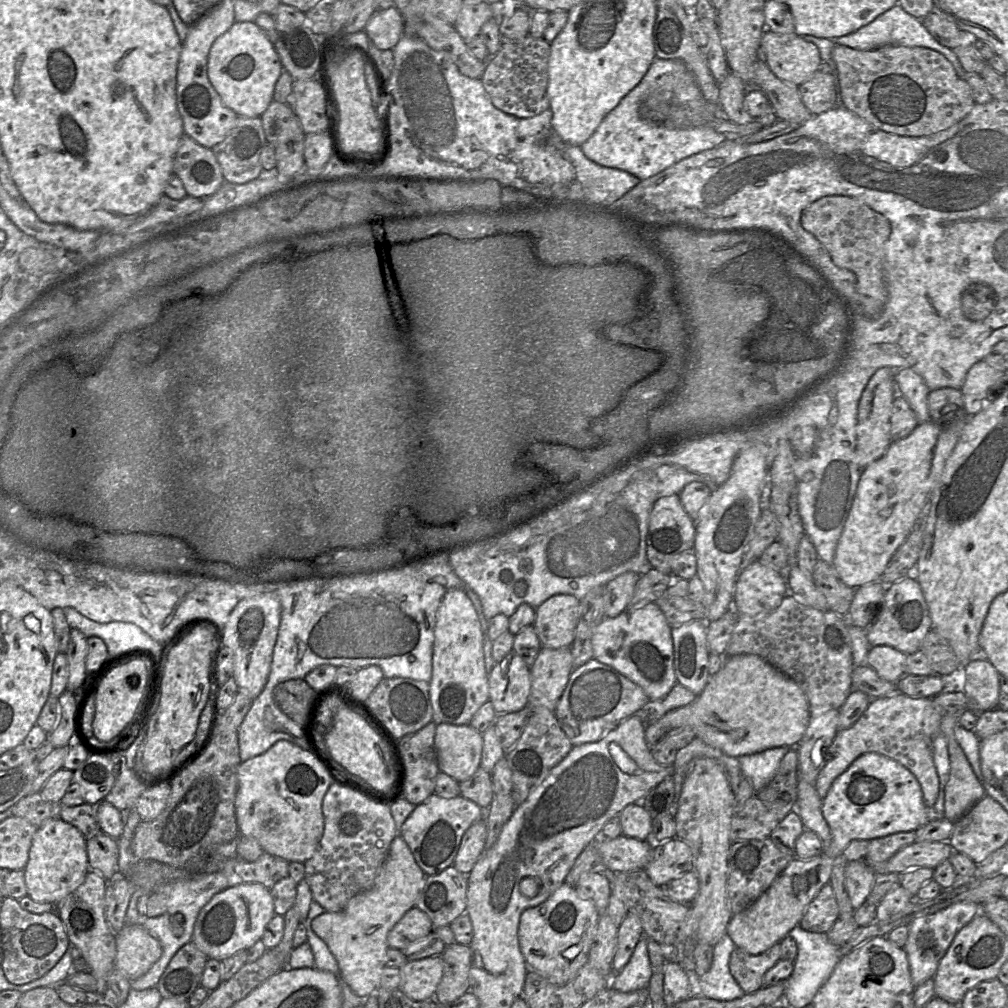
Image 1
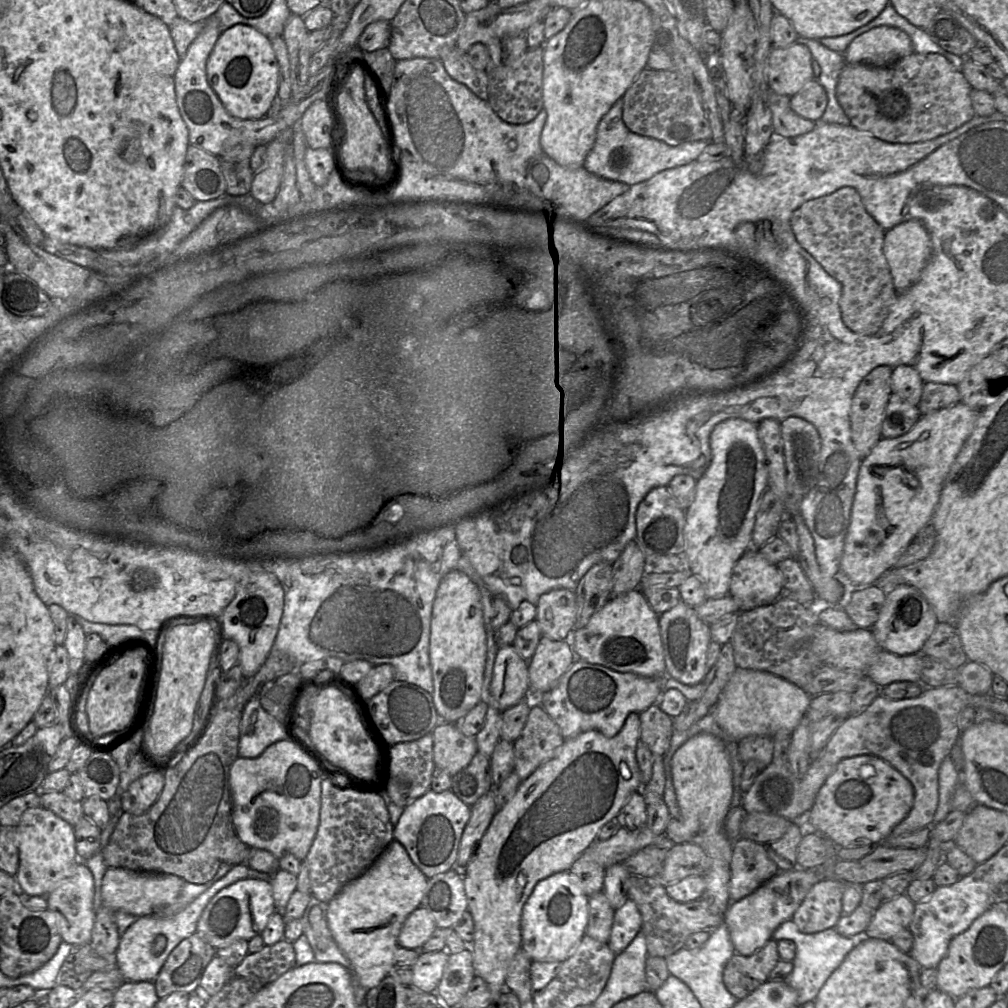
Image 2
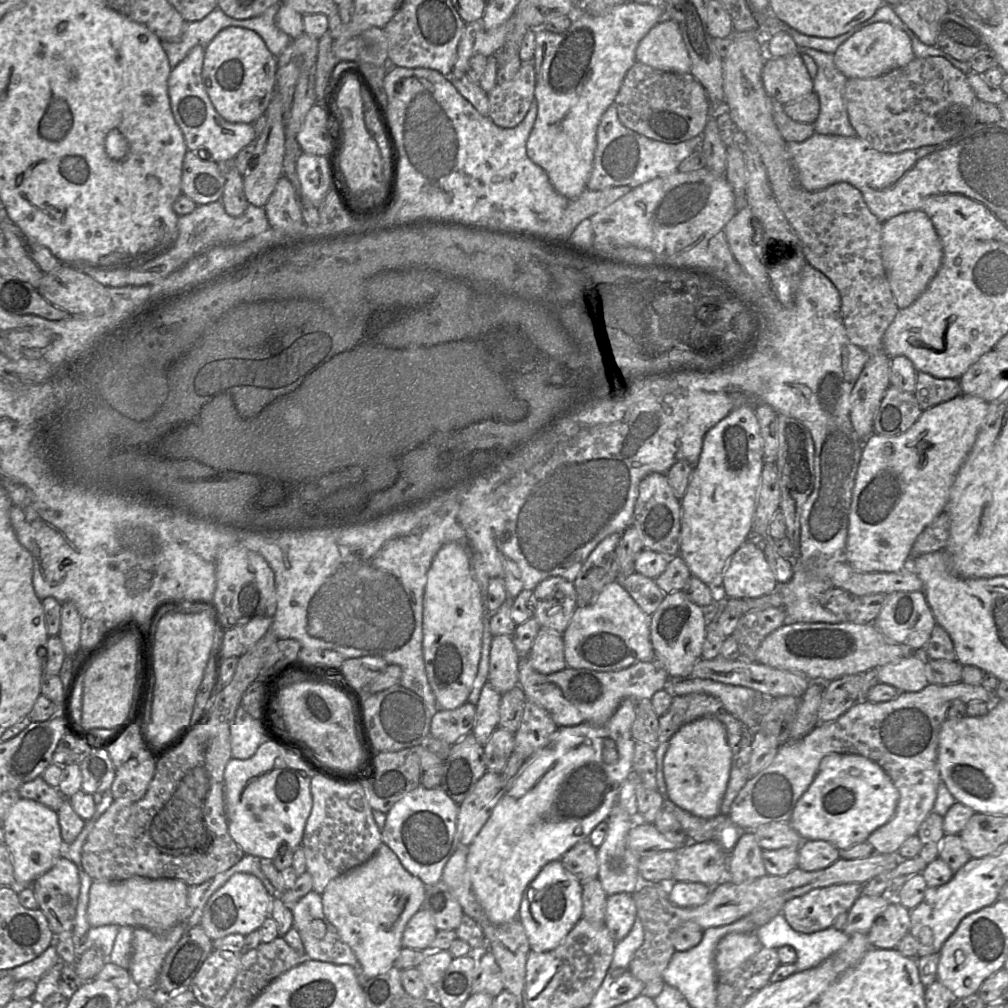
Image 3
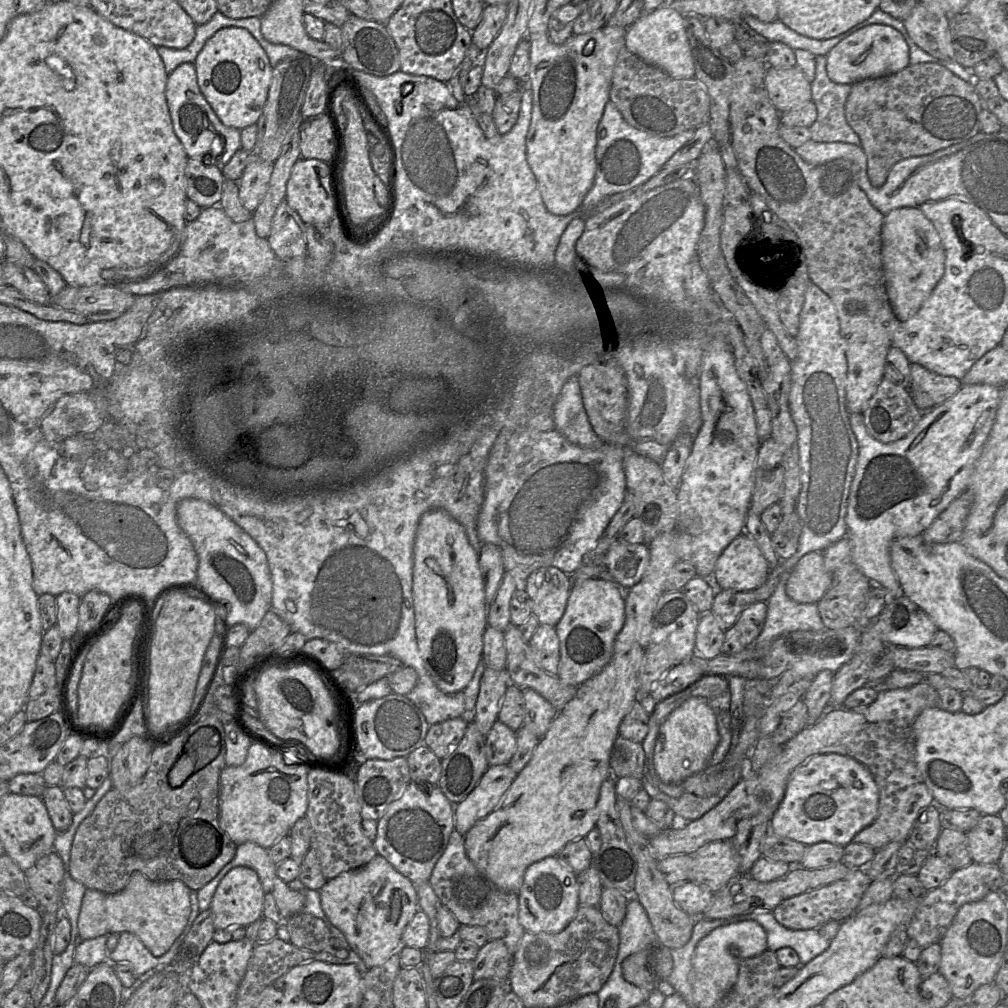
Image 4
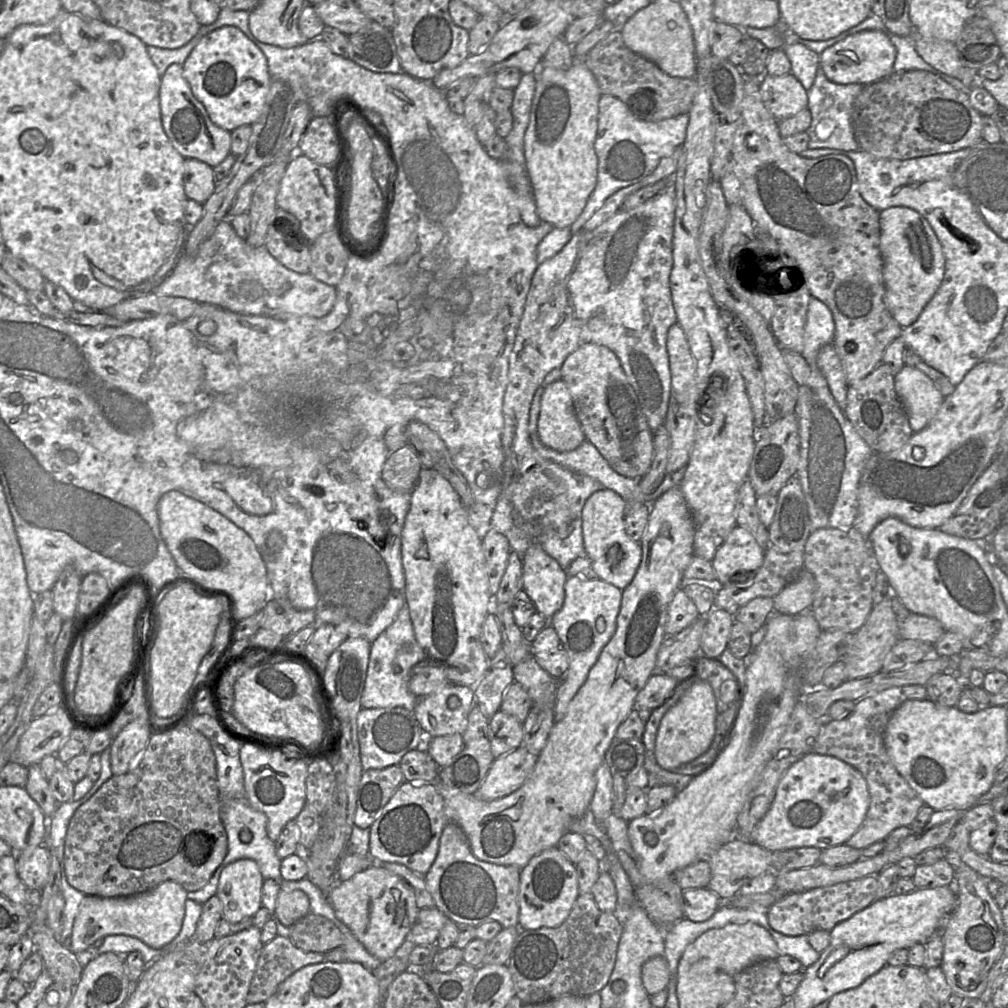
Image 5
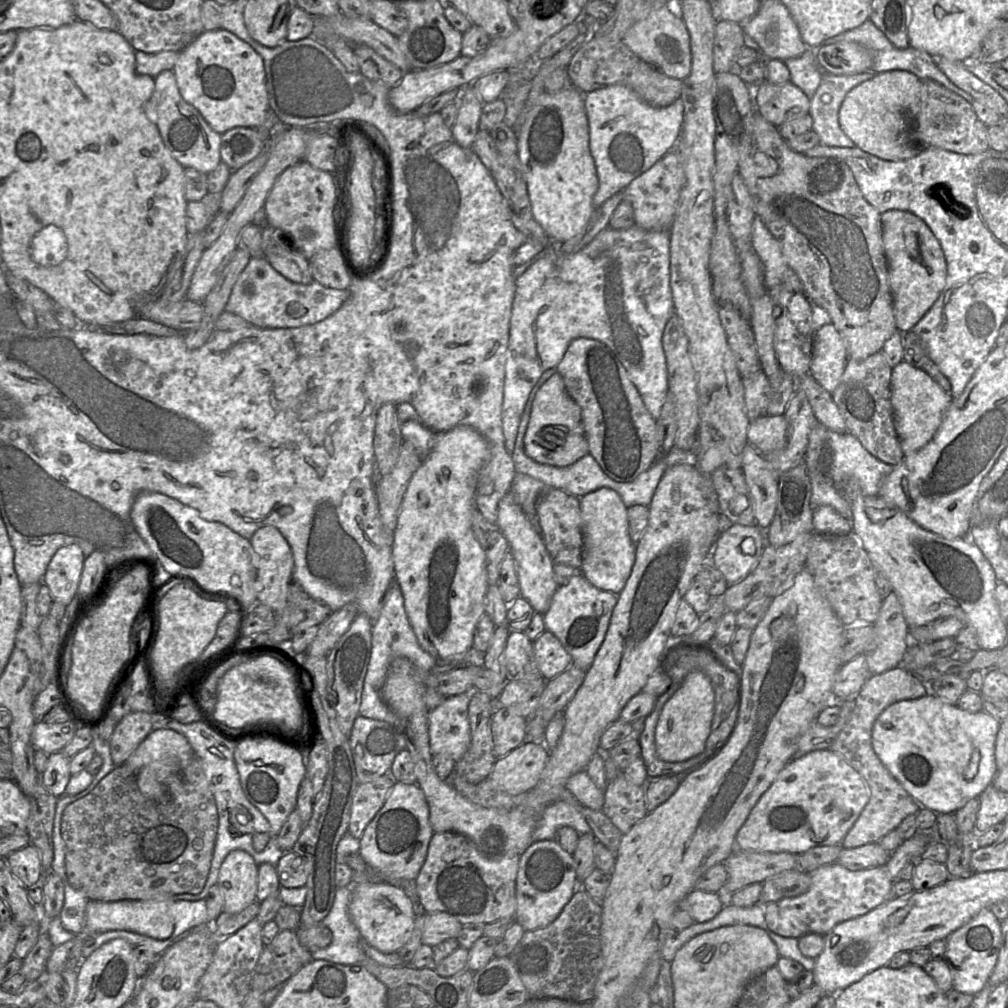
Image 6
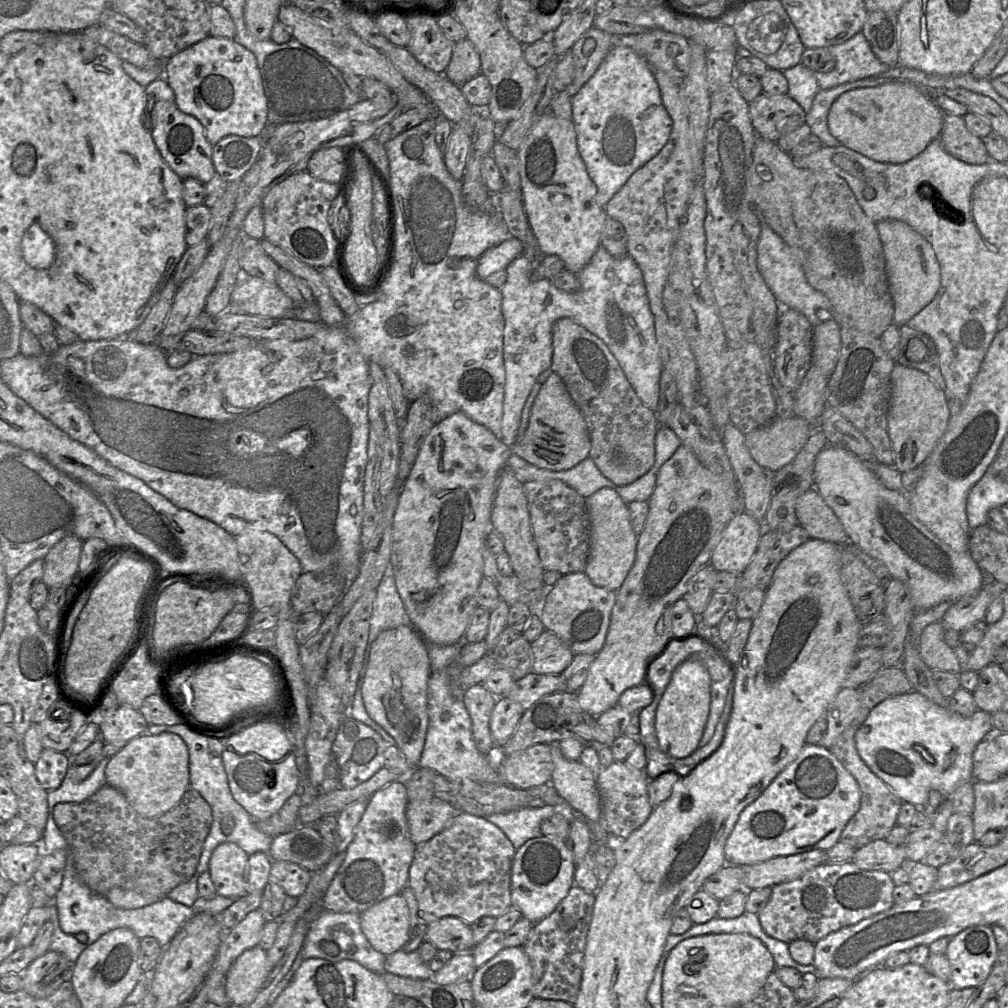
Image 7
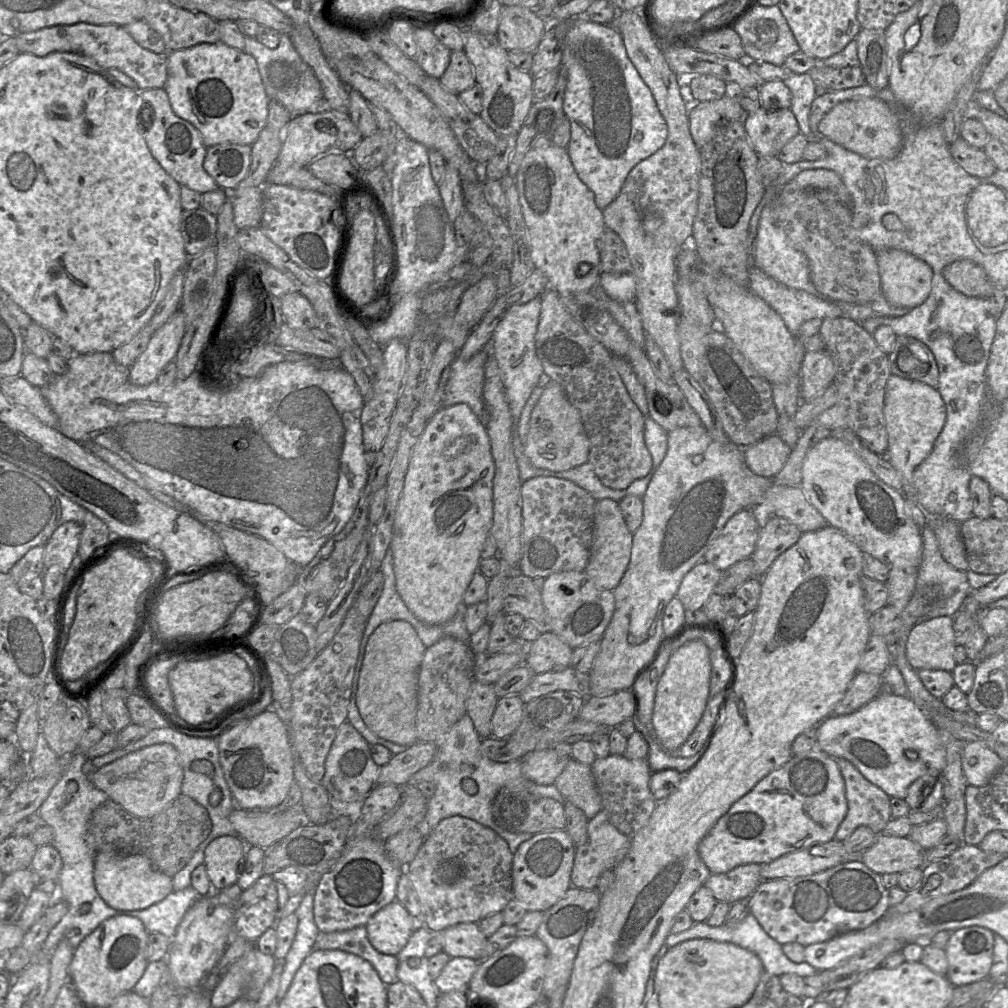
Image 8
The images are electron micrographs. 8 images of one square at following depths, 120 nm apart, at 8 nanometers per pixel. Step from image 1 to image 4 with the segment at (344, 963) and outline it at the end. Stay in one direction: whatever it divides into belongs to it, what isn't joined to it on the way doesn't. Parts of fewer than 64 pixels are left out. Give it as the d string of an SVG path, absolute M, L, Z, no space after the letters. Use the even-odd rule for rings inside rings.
M378 854L366 865L328 880L319 892L324 913L344 934L349 945L369 969L383 965L392 955L399 953L403 945L403 932L419 910L416 885Z

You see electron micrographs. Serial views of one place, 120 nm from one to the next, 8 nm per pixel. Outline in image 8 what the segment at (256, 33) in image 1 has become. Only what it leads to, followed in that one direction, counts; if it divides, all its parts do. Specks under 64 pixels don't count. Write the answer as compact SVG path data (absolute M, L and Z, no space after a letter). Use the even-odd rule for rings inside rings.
M219 41L171 51L165 57L168 77L164 88L172 110L178 117L196 127L207 148L222 143L252 146L256 142L268 118L269 96L253 56Z

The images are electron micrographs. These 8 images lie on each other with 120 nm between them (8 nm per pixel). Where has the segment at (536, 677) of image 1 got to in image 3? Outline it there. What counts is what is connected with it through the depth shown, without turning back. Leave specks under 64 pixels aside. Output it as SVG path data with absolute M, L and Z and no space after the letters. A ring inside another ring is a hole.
M540 627L528 657L532 667L542 674L552 674L566 668L562 634Z

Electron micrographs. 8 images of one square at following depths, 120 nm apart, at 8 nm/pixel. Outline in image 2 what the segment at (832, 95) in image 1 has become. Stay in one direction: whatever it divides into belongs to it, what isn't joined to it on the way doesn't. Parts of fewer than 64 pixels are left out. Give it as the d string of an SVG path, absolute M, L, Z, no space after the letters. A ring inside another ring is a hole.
M812 80L795 96L791 97L790 107L800 117L818 122L823 116L828 103L825 89Z

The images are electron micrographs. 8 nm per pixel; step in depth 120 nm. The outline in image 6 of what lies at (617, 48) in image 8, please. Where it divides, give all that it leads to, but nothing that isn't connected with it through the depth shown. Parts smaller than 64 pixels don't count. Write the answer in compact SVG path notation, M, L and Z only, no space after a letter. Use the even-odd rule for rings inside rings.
M620 84L584 94L590 151L599 179L593 205L598 208L677 148L684 123L684 104L678 99L667 107L652 107L631 88Z

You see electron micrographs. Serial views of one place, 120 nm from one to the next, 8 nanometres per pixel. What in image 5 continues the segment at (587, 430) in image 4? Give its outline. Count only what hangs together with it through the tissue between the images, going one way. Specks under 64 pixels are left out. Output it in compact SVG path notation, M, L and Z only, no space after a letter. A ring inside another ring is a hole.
M555 368L551 370L544 378L541 384L542 387L538 387L538 389L536 390L534 394L534 397L531 403L531 408L530 408L530 413L529 413L529 422L528 422L528 433L529 433L529 438L530 438L533 448L544 459L557 463L573 472L577 472L580 474L590 476L596 479L597 481L599 481L603 485L604 488L614 490L625 501L631 501L632 493L635 490L635 488L637 487L641 478L628 478L628 477L618 474L616 471L614 471L611 468L608 462L600 454L598 449L589 440L585 439L584 442L578 448L576 448L575 450L569 451L569 452L555 451L545 446L541 442L539 435L538 435L538 418L539 418L539 412L540 412L540 407L541 407L541 398L542 398L543 392L546 389L546 387L549 384L551 384L552 382L555 382L560 379L562 379L561 369Z

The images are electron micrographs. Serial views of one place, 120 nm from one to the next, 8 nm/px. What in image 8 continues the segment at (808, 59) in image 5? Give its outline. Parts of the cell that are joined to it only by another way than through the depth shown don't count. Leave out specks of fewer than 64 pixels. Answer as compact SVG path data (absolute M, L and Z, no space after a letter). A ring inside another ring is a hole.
M789 73L784 83L792 94L791 110L799 125L800 133L811 131L809 116L812 103L817 96L816 86L808 73Z

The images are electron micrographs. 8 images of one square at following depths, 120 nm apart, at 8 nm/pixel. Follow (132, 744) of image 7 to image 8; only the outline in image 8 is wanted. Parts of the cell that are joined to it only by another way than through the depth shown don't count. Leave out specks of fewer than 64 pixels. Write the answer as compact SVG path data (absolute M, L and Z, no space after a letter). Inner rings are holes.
M164 743L154 744L129 753L86 775L97 789L105 792L109 799L122 806L128 813L138 818L151 818L181 794L184 769L177 750L172 745Z

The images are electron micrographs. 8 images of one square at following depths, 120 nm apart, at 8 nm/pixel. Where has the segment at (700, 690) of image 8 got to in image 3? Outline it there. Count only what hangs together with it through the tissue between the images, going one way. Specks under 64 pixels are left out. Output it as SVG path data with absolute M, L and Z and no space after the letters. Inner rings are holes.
M703 717L683 725L670 739L664 756L663 772L667 796L685 811L713 818L720 814L730 777L732 750L723 724L713 717Z

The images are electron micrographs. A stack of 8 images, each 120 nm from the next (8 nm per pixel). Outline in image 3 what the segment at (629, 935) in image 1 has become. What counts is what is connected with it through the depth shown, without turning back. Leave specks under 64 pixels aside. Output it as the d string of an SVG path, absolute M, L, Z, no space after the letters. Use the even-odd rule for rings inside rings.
M617 893L607 897L604 924L616 943L628 935L636 916L632 894Z

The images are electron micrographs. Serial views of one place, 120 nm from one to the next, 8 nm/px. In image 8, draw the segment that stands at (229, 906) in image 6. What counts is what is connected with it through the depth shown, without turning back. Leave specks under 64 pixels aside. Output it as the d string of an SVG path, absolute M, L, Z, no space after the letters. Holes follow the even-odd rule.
M224 835L209 843L204 853L212 889L219 892L237 883L244 868L247 844L237 835Z

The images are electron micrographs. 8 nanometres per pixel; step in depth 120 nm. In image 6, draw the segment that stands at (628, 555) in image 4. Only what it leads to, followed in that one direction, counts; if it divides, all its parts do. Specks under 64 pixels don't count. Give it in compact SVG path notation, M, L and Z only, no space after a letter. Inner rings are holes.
M602 487L580 497L584 548L582 575L595 587L619 593L624 588L635 562L636 544L631 540L627 507L613 489Z

